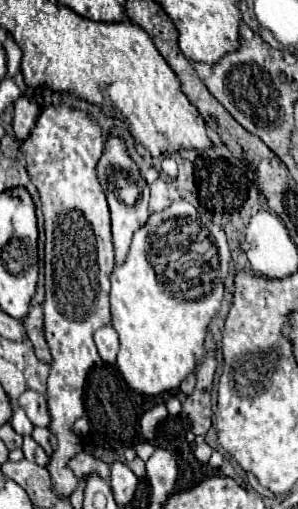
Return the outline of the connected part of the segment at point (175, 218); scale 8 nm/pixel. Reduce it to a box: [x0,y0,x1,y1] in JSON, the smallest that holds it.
[109,201,231,395]

